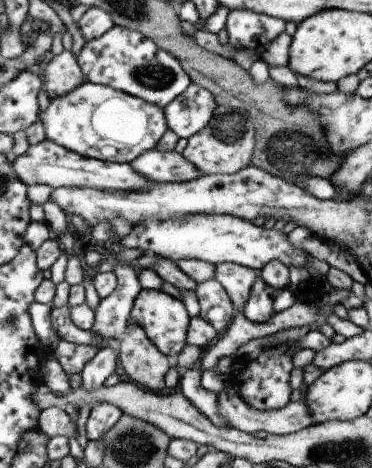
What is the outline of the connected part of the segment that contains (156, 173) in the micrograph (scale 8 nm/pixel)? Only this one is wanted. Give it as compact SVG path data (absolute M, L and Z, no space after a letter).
M146 151L139 159L133 161L131 167L155 183L187 182L202 176L194 165L176 151Z

